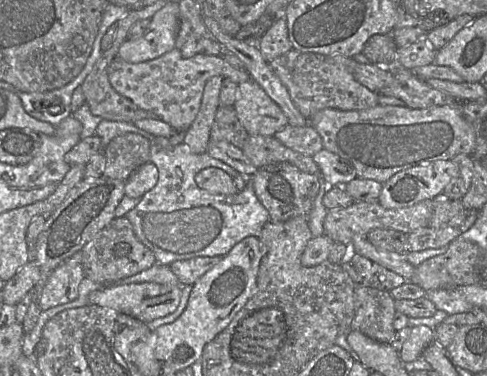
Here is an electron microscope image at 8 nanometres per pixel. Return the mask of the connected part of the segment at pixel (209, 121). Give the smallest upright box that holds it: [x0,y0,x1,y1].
[183,76,224,154]

